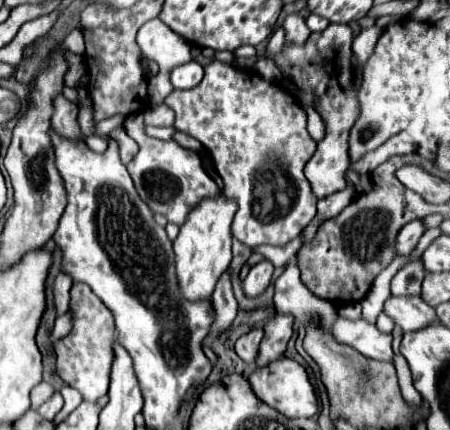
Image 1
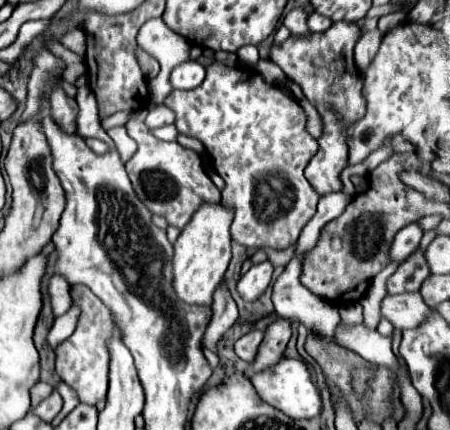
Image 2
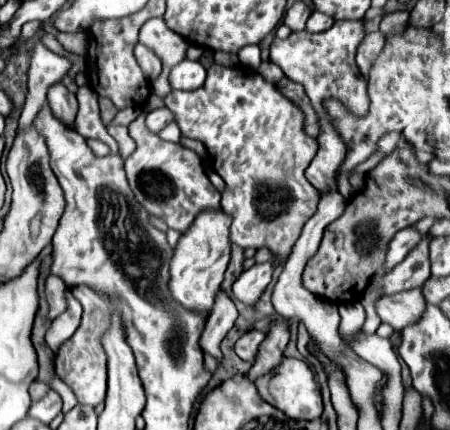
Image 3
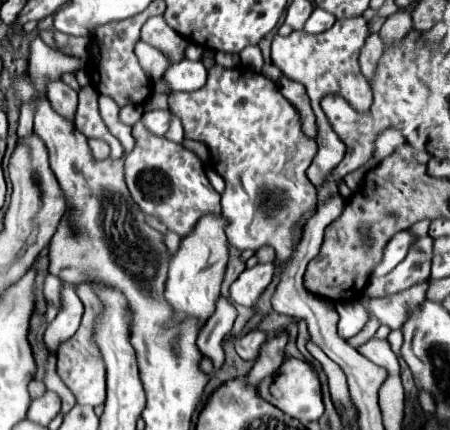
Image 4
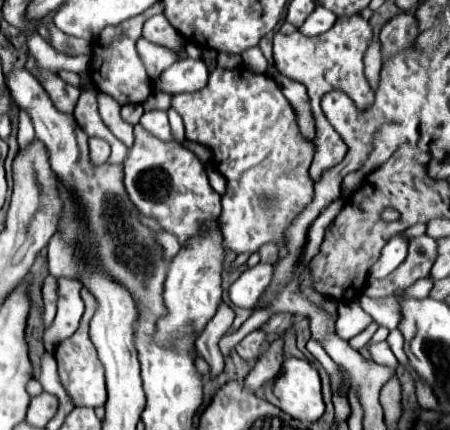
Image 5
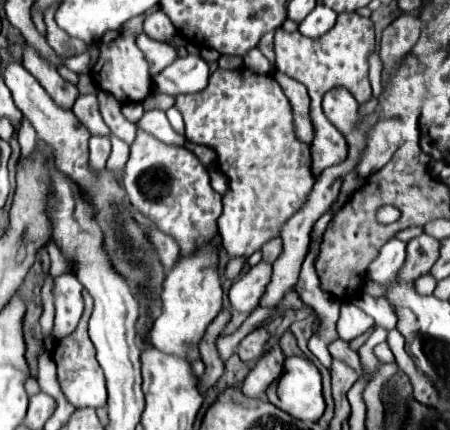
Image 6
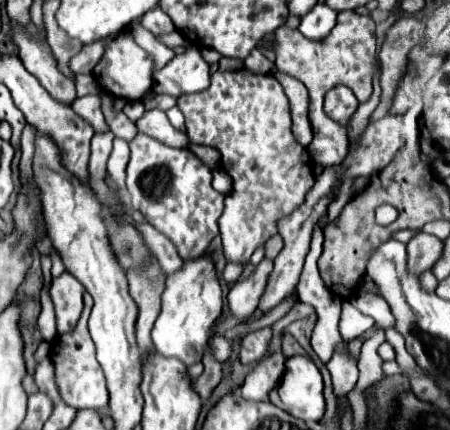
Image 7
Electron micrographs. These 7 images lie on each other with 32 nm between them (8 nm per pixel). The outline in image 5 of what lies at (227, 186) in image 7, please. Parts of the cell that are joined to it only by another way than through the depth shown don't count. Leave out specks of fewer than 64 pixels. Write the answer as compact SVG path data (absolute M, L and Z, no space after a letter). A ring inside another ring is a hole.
M212 164L206 166L206 172L208 172L208 178L210 178L212 188L220 195L223 195L226 191L226 180L224 180L224 176L220 176L220 172L216 172L216 168Z

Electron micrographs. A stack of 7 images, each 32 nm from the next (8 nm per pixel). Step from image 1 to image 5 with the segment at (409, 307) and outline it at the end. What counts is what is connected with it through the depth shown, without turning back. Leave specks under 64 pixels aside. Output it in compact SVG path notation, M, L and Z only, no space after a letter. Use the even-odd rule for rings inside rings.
M424 278L424 280L418 280L416 284L412 284L412 286L406 290L406 294L408 294L410 298L426 298L428 292L430 292L430 288L432 288L432 278ZM366 294L360 296L358 304L380 324L390 330L398 328L402 320L402 300L398 296L386 296L386 298L368 298Z

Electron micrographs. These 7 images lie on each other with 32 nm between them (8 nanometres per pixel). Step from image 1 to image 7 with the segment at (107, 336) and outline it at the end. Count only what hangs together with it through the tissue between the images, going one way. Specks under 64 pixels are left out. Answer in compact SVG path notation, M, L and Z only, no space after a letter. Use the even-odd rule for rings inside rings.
M84 292L84 312L80 316L80 322L78 326L64 334L64 336L58 336L54 340L54 348L50 350L50 358L56 366L56 384L60 388L60 394L64 398L66 404L74 406L76 410L82 410L82 408L94 408L94 410L100 410L100 408L106 408L108 406L108 390L106 390L106 378L102 374L102 368L96 360L96 348L94 348L94 342L88 334L88 316L90 316L90 310L92 310L92 296L88 292Z

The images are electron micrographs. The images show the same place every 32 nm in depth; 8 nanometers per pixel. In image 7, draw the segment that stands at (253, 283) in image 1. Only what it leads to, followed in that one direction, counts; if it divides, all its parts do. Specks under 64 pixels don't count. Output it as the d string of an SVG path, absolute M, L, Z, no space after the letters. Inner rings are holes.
M262 260L246 280L238 280L232 284L228 292L228 304L232 316L246 320L258 308L258 300L266 288L270 272L272 272L272 260Z

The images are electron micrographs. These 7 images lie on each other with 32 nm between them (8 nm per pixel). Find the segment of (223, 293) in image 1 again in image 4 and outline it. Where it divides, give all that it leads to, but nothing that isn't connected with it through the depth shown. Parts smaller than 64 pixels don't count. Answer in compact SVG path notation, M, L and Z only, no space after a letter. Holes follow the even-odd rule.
M220 296L218 302L216 302L214 314L206 320L204 328L200 330L198 348L200 348L200 352L204 356L212 358L212 362L214 362L216 368L220 368L222 362L224 362L222 340L230 334L234 320L236 320L236 308L234 308L234 304L228 298Z

